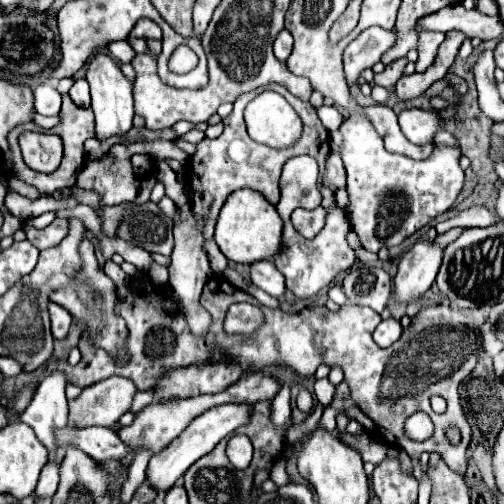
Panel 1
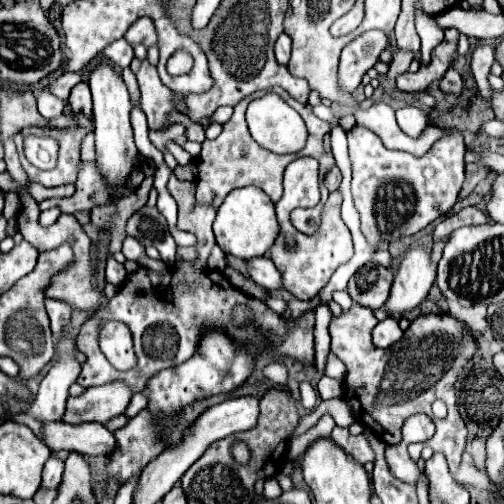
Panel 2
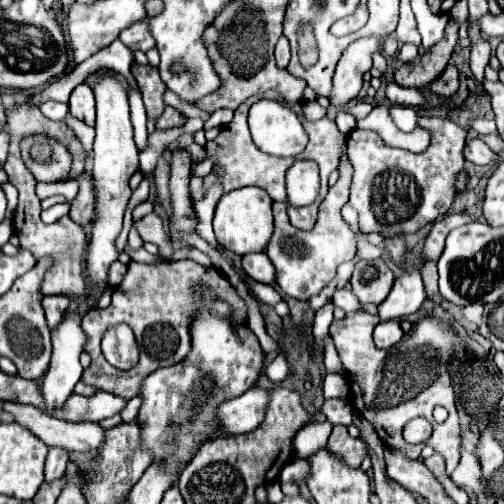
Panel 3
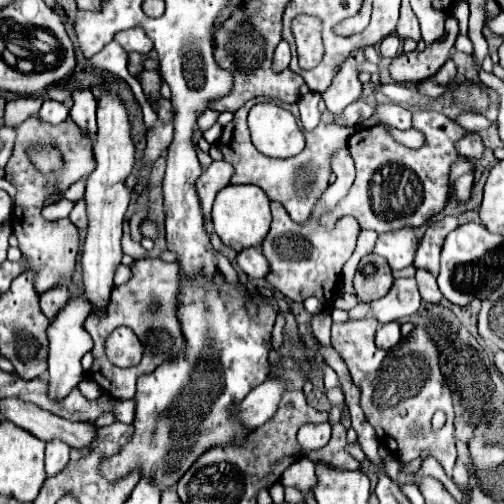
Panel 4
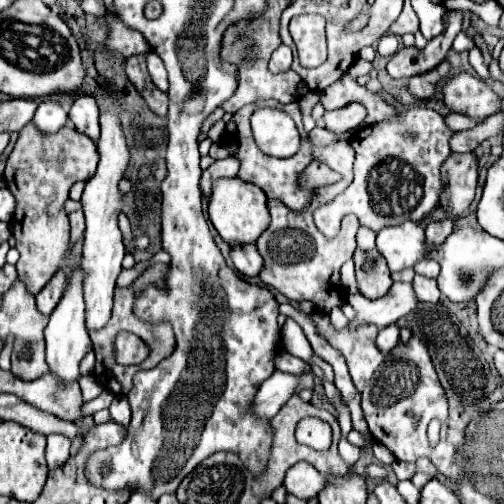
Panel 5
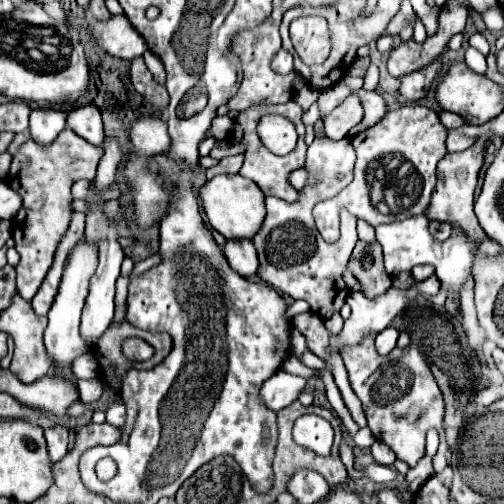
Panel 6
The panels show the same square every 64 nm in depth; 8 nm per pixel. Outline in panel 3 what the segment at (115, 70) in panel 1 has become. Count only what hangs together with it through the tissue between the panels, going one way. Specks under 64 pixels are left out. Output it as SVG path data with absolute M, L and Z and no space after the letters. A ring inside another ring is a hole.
M104 74L92 84L92 90L96 98L96 140L94 140L94 156L92 156L94 160L92 178L94 178L94 190L96 190L96 210L94 210L96 220L94 220L94 230L88 244L86 270L88 270L90 284L104 288L108 284L106 280L108 266L118 258L114 240L120 234L124 208L132 194L128 180L138 170L138 148L132 138L126 88L114 76Z

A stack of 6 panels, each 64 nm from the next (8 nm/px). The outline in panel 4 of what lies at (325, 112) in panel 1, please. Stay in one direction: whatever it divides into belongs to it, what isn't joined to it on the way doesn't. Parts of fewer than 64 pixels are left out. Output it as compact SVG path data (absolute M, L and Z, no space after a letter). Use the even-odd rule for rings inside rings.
M308 92L306 96L302 96L302 98L298 100L300 120L302 120L302 126L304 126L306 130L312 130L312 128L320 122L318 102L320 102L320 94L314 94L314 92Z

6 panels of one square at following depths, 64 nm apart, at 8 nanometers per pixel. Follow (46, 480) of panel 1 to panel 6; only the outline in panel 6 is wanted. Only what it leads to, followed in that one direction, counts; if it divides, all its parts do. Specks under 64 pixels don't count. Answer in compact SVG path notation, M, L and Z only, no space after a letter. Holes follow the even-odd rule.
M48 428L44 430L46 442L48 442L48 454L52 462L62 460L68 454L68 428Z

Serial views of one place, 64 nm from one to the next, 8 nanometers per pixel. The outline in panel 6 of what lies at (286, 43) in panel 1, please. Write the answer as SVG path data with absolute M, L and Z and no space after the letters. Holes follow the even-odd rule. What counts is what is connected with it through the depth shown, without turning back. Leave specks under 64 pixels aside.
M280 48L280 52L272 60L272 70L278 74L292 72L292 54L286 48Z

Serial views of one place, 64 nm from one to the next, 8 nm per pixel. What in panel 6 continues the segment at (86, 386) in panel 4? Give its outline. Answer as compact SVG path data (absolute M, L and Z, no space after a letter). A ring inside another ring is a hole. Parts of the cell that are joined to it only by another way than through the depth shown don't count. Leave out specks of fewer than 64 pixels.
M94 378L94 380L78 380L78 390L80 390L80 400L84 404L88 404L88 402L94 402L94 400L100 398L100 394L104 390L104 384L98 378Z

